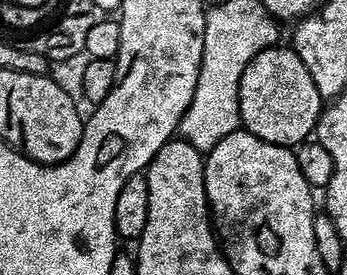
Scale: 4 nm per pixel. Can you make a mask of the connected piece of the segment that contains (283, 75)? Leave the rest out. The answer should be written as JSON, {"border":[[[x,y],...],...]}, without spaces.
{"border":[[[290,47],[280,48],[264,49],[246,63],[238,87],[240,124],[258,139],[295,147],[315,132],[324,99],[302,59]]]}

